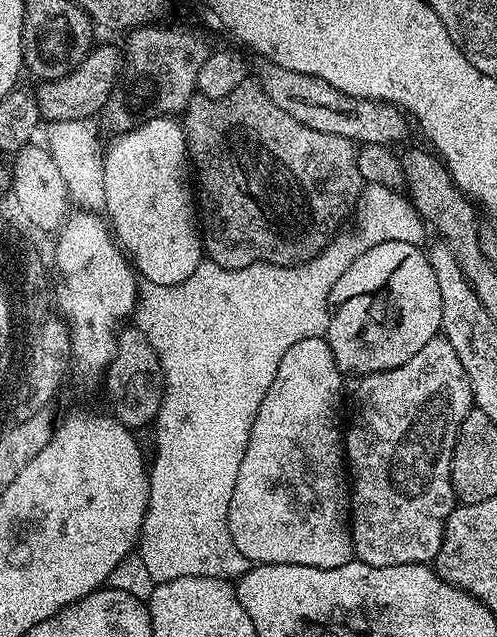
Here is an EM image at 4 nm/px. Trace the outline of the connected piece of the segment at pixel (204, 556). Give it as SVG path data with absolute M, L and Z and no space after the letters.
M369 184L361 192L360 202L354 210L354 221L356 217L356 237L344 237L337 235L329 241L328 246L318 256L303 261L300 265L266 265L258 264L241 269L223 269L212 261L201 260L198 271L186 279L186 283L177 285L155 285L149 281L141 280L138 285L138 296L136 298L136 312L134 314L135 328L146 335L150 347L154 347L158 363L162 367L164 376L164 394L162 395L162 407L158 411L154 422L156 429L156 462L150 465L150 476L148 479L148 510L142 523L140 540L138 542L138 558L146 565L147 573L156 585L161 585L174 579L186 579L187 577L223 577L225 579L239 579L248 572L250 563L234 547L234 539L230 539L230 527L228 516L230 515L230 499L234 495L234 483L238 483L238 467L242 463L242 455L246 451L246 443L250 439L250 431L254 427L254 419L258 415L258 407L262 407L262 399L266 399L266 391L270 391L270 383L278 375L278 363L282 363L282 355L294 347L294 343L302 343L302 339L311 337L324 337L328 331L328 314L330 306L328 296L334 287L334 283L358 259L358 255L365 253L370 247L378 247L378 243L410 243L411 245L423 246L424 229L426 222L420 212L414 208L411 200L403 192L387 189L382 185Z

